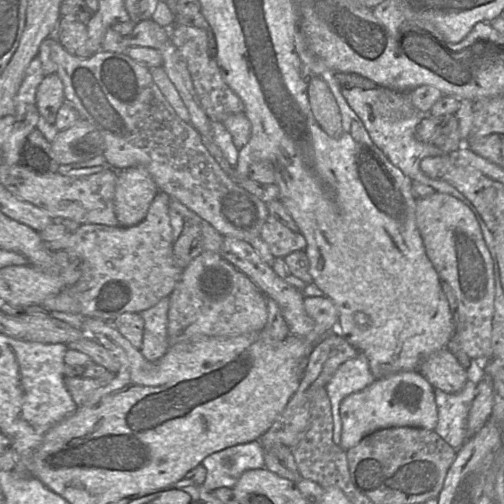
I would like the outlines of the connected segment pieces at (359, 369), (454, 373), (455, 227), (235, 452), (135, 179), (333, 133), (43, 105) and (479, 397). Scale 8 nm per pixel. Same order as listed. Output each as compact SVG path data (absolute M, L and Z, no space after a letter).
M364 354L342 363L326 384L333 417L333 442L340 445L342 423L340 404L348 395L361 391L375 381Z
M447 348L426 357L418 371L434 389L450 394L462 390L467 381L466 370Z
M435 191L416 200L416 224L429 260L441 281L448 283L455 294L455 335L462 350L471 359L488 360L491 357L495 281L493 260L477 218L462 201Z
M258 441L235 445L207 456L201 463L206 470L202 485L207 492L219 488L234 488L243 473L264 469L264 449Z
M142 166L115 169L115 214L121 226L142 222L159 191L150 173Z
M322 76L313 78L309 83L308 95L318 123L329 136L339 138L343 132L342 116L328 82Z
M57 73L46 74L36 92L36 105L40 115L55 124L57 112L65 101L64 86Z
M486 373L476 385L475 396L467 418L467 438L477 433L488 421L493 406L494 382Z

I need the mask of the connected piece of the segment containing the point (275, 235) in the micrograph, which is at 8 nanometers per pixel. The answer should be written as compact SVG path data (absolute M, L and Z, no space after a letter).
M270 216L262 227L261 237L275 258L284 258L294 251L306 250L306 240L301 232L290 230Z

